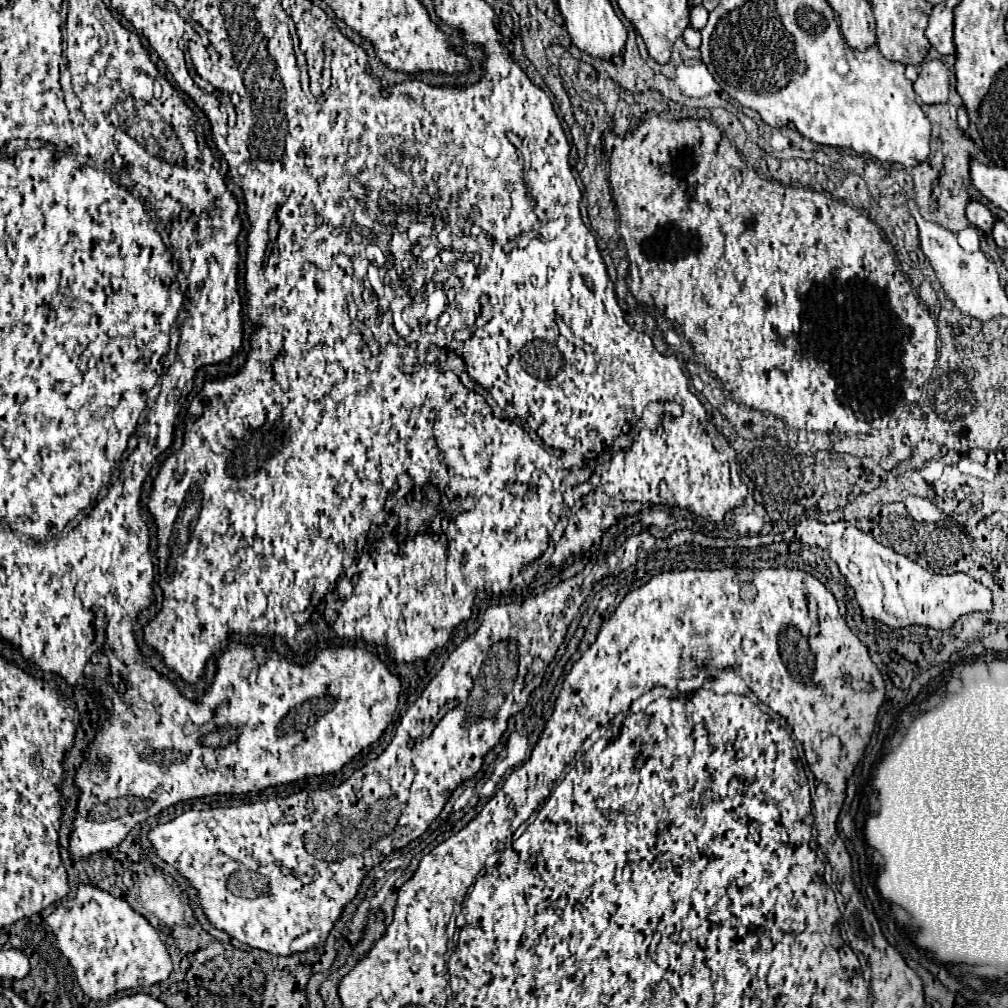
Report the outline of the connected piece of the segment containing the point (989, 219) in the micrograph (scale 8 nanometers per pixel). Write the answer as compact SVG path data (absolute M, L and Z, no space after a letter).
M980 201L968 203L968 207L966 207L966 217L968 217L968 221L970 221L976 229L980 229L980 231L984 231L984 233L990 233L992 225L994 225L994 221L996 221L994 215L990 213L990 209L984 207Z

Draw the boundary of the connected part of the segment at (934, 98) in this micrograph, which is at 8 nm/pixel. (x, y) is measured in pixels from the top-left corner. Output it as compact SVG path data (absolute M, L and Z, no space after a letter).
M924 61L920 65L918 79L914 81L914 91L922 99L922 103L946 103L948 101L948 69L942 61Z

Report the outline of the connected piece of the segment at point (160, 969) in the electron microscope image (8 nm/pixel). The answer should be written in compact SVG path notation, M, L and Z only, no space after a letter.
M78 885L76 897L56 905L46 923L52 927L62 955L70 961L78 985L94 1001L106 1001L122 989L160 983L172 973L172 959L156 929L124 899L98 887Z

